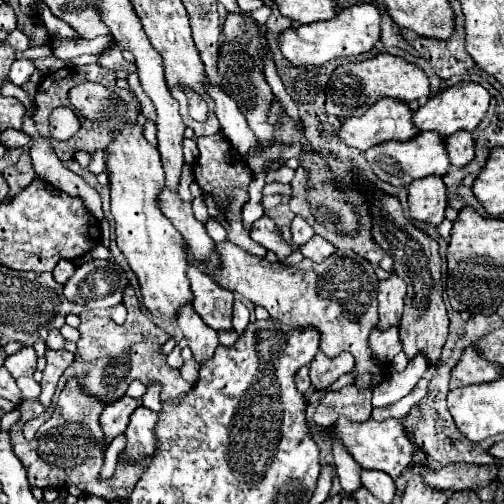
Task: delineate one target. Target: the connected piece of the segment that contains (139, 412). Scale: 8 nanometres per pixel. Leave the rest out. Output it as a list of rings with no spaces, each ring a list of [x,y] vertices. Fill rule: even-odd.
[[[144,406],[136,408],[134,414],[130,416],[130,424],[126,428],[128,444],[126,444],[126,458],[136,460],[142,454],[152,454],[156,450],[158,438],[156,438],[156,422],[158,422],[158,412],[152,412]]]

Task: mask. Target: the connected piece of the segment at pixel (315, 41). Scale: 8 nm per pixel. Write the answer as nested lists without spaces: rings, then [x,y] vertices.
[[[356,4],[338,12],[336,18],[326,22],[302,24],[284,30],[280,36],[280,50],[294,66],[320,66],[334,58],[350,58],[370,52],[380,40],[380,8],[374,4]]]

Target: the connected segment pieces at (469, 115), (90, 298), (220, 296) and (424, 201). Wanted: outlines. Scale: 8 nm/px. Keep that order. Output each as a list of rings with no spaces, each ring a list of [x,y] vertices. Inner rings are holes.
[[[458,82],[450,88],[446,88],[444,92],[432,96],[422,108],[418,108],[414,112],[414,122],[420,130],[434,130],[434,132],[442,134],[442,138],[448,138],[456,130],[470,130],[472,132],[480,124],[480,120],[484,118],[488,104],[490,104],[490,94],[482,84]]]
[[[92,260],[76,268],[76,274],[64,284],[64,296],[92,310],[106,310],[122,302],[128,286],[126,272],[114,260]]]
[[[194,266],[188,268],[188,280],[194,292],[194,310],[216,332],[230,332],[232,328],[232,304],[234,294],[218,286],[208,274],[202,274]]]
[[[426,176],[408,186],[408,206],[414,220],[438,226],[446,210],[446,186],[440,176]]]

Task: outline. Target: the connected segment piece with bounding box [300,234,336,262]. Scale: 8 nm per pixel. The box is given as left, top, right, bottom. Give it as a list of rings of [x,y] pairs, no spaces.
[[[314,236],[314,238],[310,238],[304,246],[300,246],[300,252],[306,256],[306,258],[310,258],[310,260],[314,260],[314,262],[322,262],[326,256],[330,256],[330,254],[334,254],[334,244],[330,244],[328,240],[324,240],[322,236]]]

